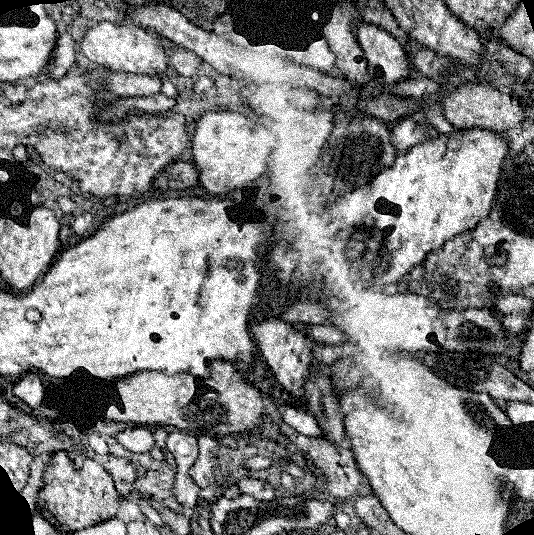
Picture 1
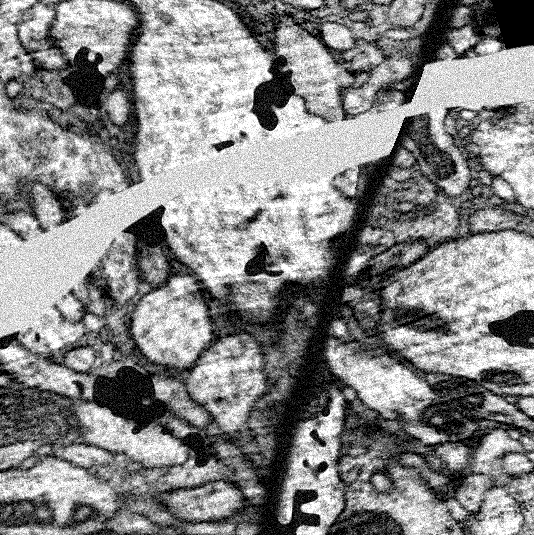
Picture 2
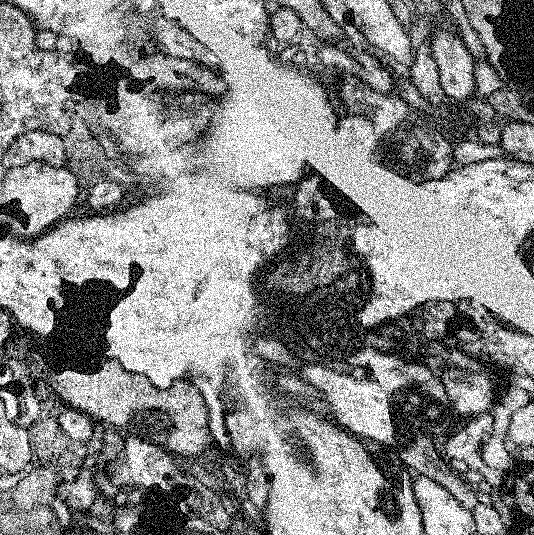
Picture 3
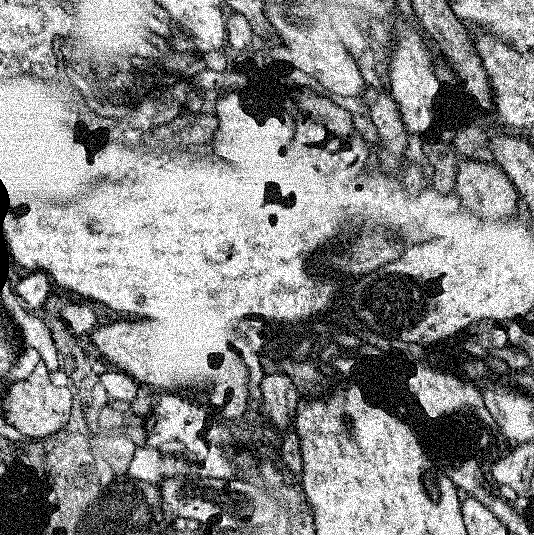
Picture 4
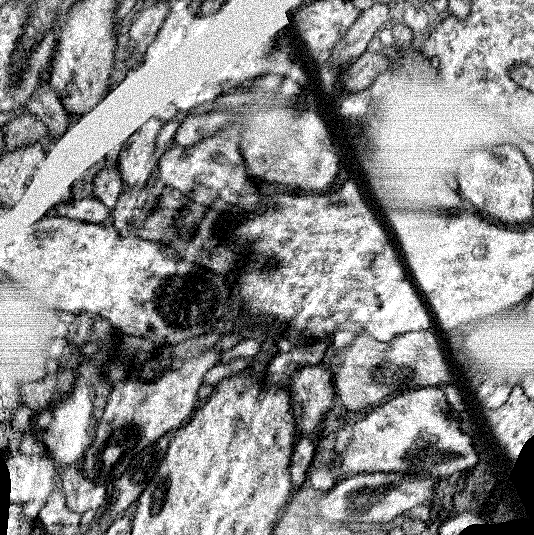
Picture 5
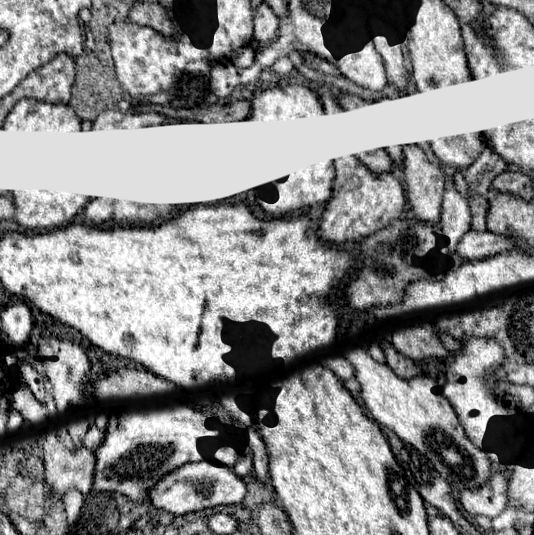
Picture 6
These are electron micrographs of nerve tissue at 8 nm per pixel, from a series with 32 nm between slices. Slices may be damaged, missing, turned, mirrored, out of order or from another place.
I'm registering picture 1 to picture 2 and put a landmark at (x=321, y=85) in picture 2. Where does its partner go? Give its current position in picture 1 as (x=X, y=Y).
(x=172, y=399)

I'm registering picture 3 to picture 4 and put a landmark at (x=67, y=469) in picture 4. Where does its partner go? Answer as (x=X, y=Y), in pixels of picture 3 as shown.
(x=25, y=514)

